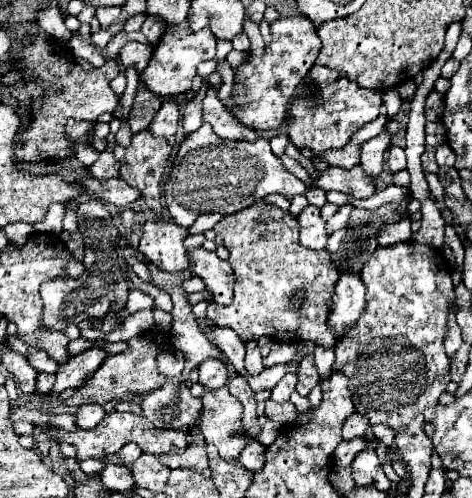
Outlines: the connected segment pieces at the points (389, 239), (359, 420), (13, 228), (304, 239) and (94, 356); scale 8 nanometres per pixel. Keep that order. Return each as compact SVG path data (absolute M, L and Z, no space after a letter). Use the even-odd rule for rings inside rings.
M402 215L402 219L398 223L382 227L378 243L380 245L392 245L392 243L398 243L398 241L408 241L408 239L412 239L410 219L406 215Z
M354 413L354 417L350 417L350 419L346 421L346 425L342 427L342 437L344 437L346 441L350 441L350 439L354 439L354 437L364 437L364 433L366 433L368 427L370 427L368 417L362 417L360 413Z
M14 223L14 225L6 225L4 233L12 245L22 247L28 241L28 237L34 233L34 227L28 223Z
M308 205L298 215L298 229L300 229L300 243L308 249L326 249L326 233L324 223L320 219L320 209Z
M98 347L70 357L70 361L58 369L56 383L50 391L50 395L60 395L66 389L80 387L86 377L94 375L94 371L102 365L102 361L106 357L108 357L108 353L104 349L98 349Z

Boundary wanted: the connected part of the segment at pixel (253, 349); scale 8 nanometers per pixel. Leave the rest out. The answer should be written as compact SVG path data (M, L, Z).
M248 341L246 343L246 357L244 357L244 367L250 375L258 375L264 365L262 365L262 355L260 355L260 349L258 349L258 343L256 341Z

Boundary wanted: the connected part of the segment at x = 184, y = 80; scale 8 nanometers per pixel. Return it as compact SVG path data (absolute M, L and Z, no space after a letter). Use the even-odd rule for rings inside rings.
M182 21L178 27L168 27L160 43L154 47L152 61L142 73L144 83L148 85L148 91L160 97L170 97L170 95L182 95L190 89L192 79L196 75L196 67L202 61L210 61L216 55L216 37L210 33L210 29L202 29L192 33L188 29L188 21Z

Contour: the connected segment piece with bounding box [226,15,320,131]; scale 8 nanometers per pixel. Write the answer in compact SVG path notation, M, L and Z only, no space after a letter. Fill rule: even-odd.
M286 15L278 17L272 25L272 41L266 45L264 55L256 57L248 53L248 59L238 65L234 73L232 101L226 103L226 109L242 121L242 125L268 131L278 129L286 121L286 113L298 85L316 63L320 53L320 37L316 35L314 23L304 15Z

